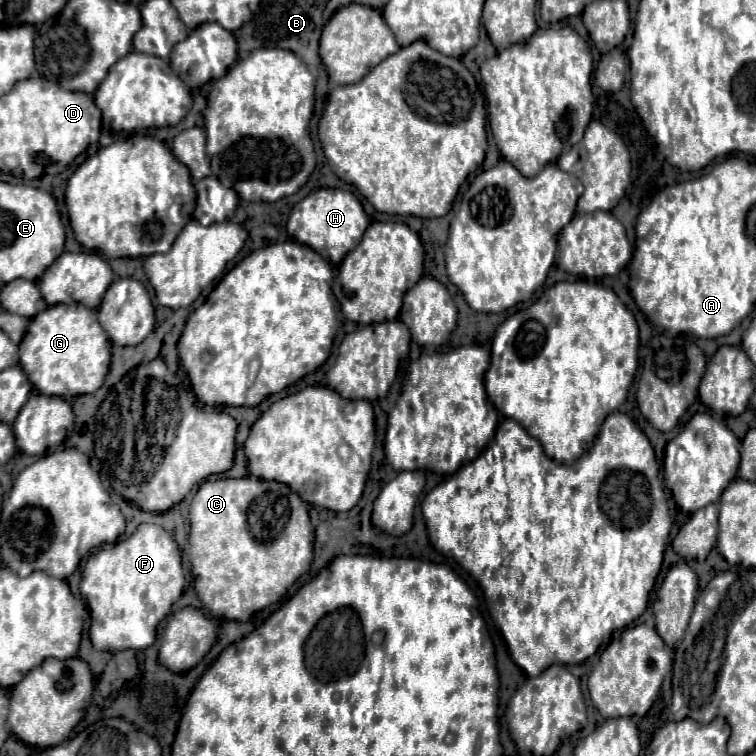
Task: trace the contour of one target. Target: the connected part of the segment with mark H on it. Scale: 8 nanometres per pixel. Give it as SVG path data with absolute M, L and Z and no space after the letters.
M320 188L294 204L286 228L296 242L310 246L332 264L340 264L342 258L360 242L368 224L370 218L366 216L360 200L352 192L340 188Z

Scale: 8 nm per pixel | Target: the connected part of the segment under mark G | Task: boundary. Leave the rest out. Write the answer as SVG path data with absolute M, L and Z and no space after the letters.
M82 304L48 306L32 318L22 340L24 346L20 342L20 366L42 394L74 400L80 394L96 392L104 384L110 368L110 340L104 334L94 310Z

